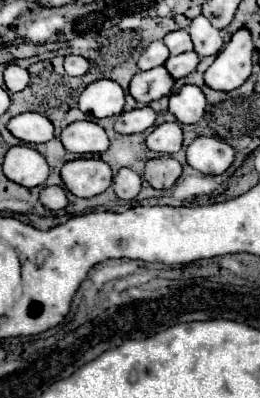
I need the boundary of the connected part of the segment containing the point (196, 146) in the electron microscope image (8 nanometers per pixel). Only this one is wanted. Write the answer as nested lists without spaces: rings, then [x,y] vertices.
[[[200,136],[188,146],[188,164],[202,174],[222,174],[234,160],[234,150],[218,140]]]

